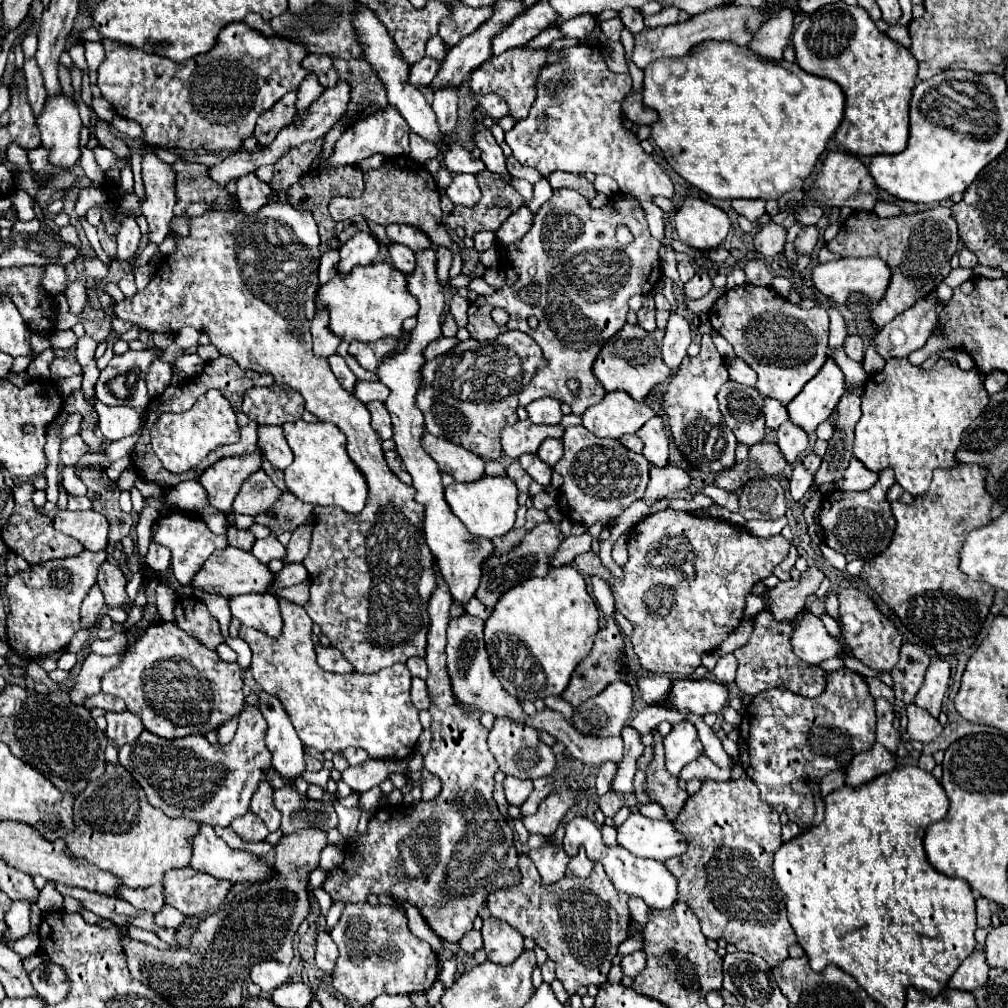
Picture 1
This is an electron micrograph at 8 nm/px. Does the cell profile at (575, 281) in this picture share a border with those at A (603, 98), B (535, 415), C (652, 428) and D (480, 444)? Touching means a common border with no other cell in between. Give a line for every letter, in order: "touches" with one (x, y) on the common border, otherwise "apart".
A: touches (644, 214)
B: touches (544, 397)
C: apart
D: touches (524, 333)

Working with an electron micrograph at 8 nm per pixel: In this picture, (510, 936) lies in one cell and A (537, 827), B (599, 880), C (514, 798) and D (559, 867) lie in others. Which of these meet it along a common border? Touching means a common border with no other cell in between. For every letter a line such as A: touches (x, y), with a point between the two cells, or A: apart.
A: apart
B: touches (509, 924)
C: apart
D: apart

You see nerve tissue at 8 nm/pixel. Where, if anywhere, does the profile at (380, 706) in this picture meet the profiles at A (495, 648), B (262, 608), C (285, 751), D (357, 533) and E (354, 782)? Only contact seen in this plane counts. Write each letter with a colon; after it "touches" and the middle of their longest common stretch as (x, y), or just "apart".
A: apart
B: touches (281, 616)
C: touches (286, 713)
D: touches (379, 669)
E: touches (388, 758)

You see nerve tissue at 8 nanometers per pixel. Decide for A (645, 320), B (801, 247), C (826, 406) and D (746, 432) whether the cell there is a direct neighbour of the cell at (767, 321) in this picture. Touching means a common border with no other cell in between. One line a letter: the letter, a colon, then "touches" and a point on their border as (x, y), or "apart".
A: apart
B: apart
C: touches (807, 381)
D: touches (758, 391)

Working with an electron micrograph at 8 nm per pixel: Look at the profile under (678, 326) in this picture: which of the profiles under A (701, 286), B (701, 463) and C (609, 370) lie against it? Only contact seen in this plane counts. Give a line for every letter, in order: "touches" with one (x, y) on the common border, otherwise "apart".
A: apart
B: touches (679, 365)
C: touches (661, 355)

